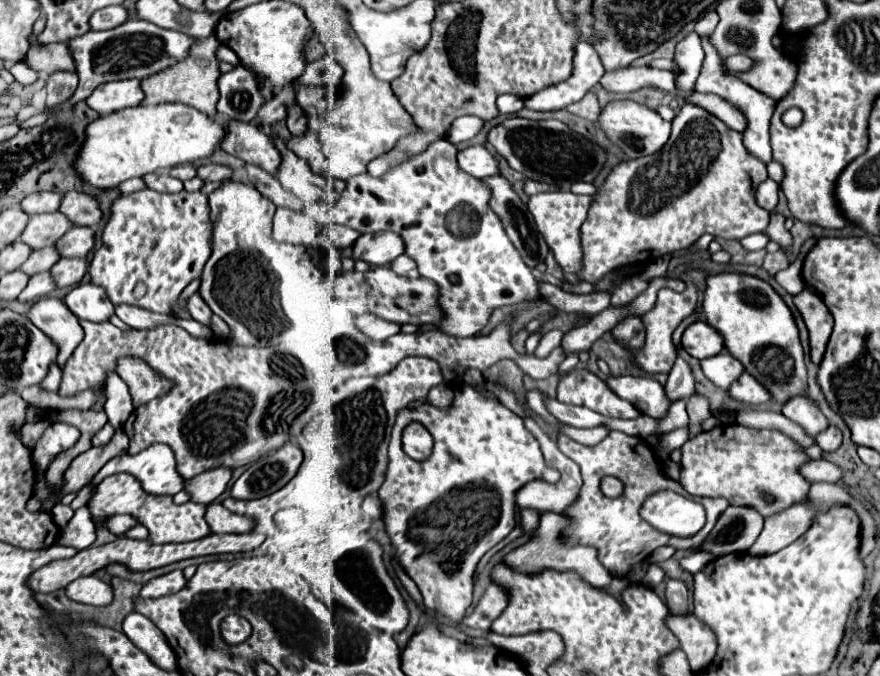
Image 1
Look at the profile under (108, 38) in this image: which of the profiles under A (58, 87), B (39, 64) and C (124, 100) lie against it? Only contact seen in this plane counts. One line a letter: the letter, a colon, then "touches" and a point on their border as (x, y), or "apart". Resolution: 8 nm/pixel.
A: touches (72, 92)
B: touches (71, 56)
C: touches (103, 83)

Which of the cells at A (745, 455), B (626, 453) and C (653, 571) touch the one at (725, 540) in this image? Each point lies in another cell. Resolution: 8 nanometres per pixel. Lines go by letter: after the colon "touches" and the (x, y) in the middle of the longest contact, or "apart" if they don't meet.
A: touches (749, 506)
B: touches (716, 522)
C: apart

